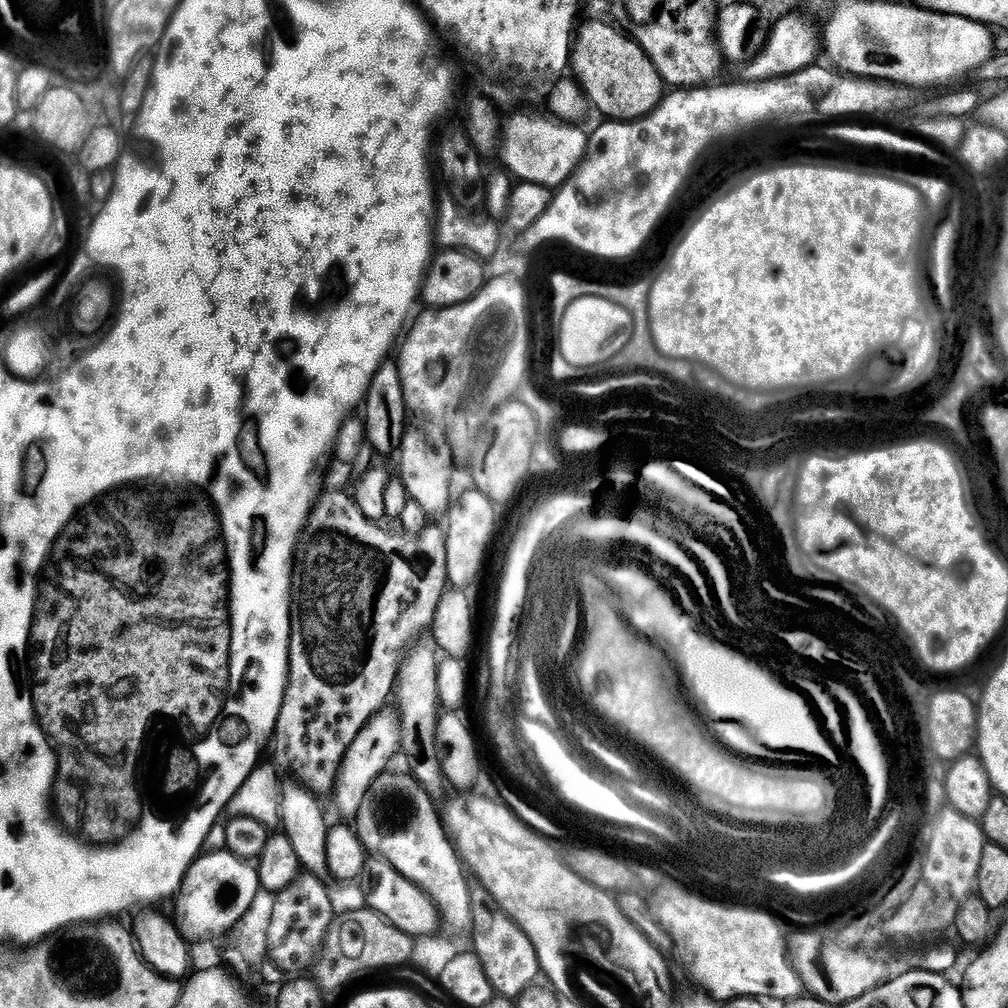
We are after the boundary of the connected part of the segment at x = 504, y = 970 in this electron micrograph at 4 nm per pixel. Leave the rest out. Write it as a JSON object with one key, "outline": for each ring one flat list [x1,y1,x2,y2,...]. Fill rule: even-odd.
{"outline":[[482,886,473,889,472,922,474,930,473,953,482,964,485,976,495,993,508,999,517,999,525,989,531,987,540,976,540,962,532,942,520,929,513,928,510,920,495,907,493,896],[510,932,514,934,510,935]]}

